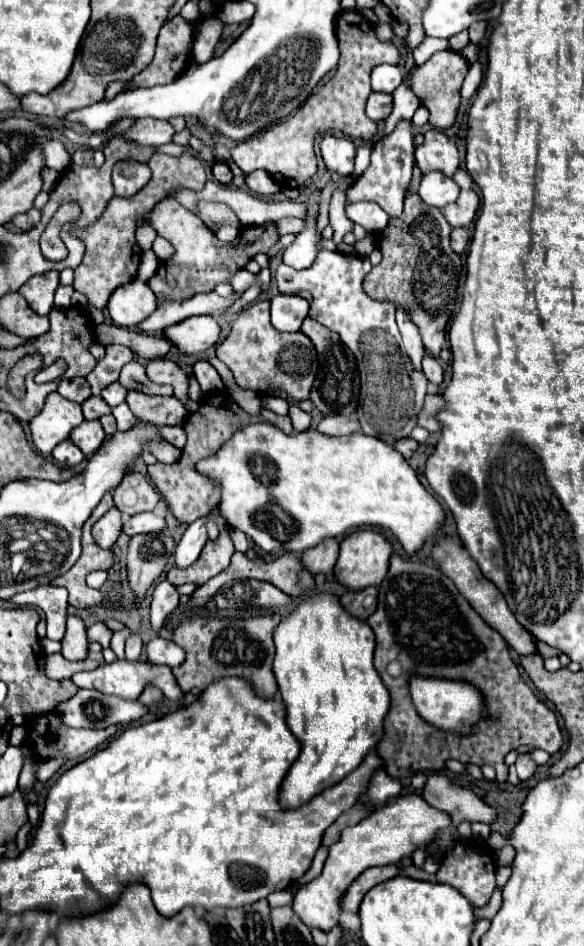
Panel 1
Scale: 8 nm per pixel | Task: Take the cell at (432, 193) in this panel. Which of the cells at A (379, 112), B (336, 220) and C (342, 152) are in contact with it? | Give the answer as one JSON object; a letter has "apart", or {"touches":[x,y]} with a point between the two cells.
{"A":"apart","B":"apart","C":"apart"}

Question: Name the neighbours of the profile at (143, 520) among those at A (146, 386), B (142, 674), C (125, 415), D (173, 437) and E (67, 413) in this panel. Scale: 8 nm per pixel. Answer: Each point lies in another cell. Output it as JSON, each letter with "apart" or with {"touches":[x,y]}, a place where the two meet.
{"A":"apart","B":"apart","C":"apart","D":"apart","E":"apart"}

